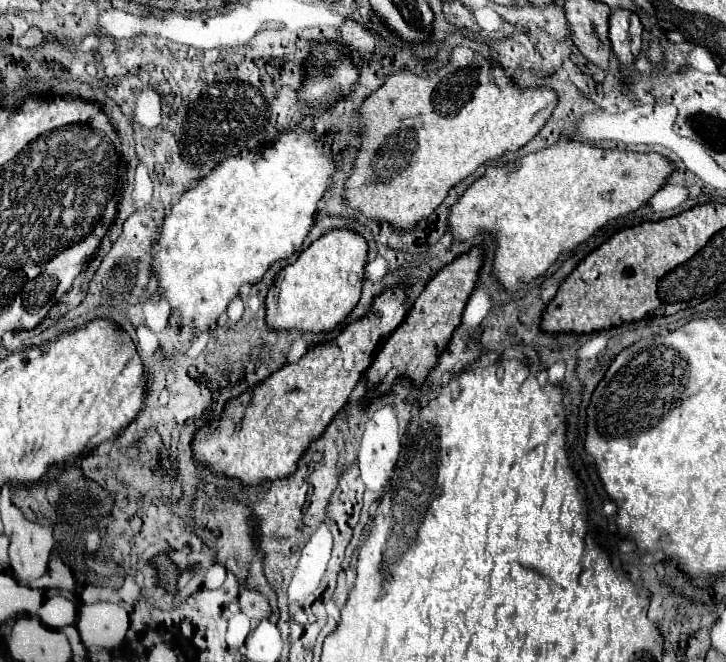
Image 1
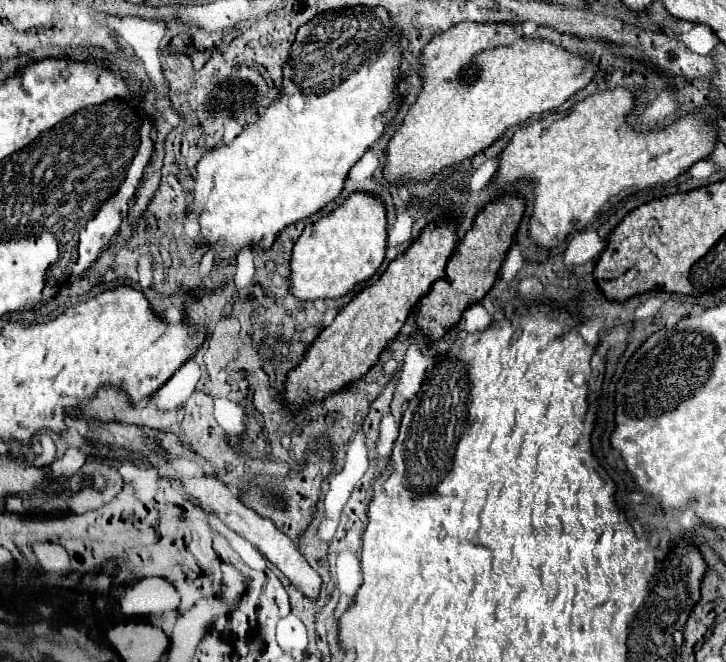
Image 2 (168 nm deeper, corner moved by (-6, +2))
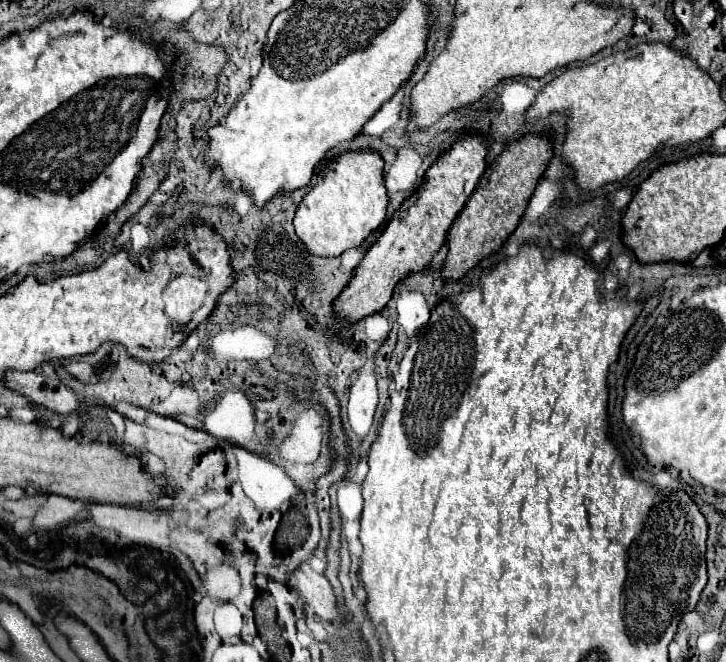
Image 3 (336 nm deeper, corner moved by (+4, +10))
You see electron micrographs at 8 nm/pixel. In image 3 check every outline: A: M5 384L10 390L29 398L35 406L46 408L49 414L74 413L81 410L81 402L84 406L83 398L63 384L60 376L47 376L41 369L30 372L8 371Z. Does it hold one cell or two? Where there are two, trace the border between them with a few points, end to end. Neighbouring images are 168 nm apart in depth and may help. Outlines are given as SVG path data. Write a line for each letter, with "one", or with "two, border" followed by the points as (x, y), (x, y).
A: one

